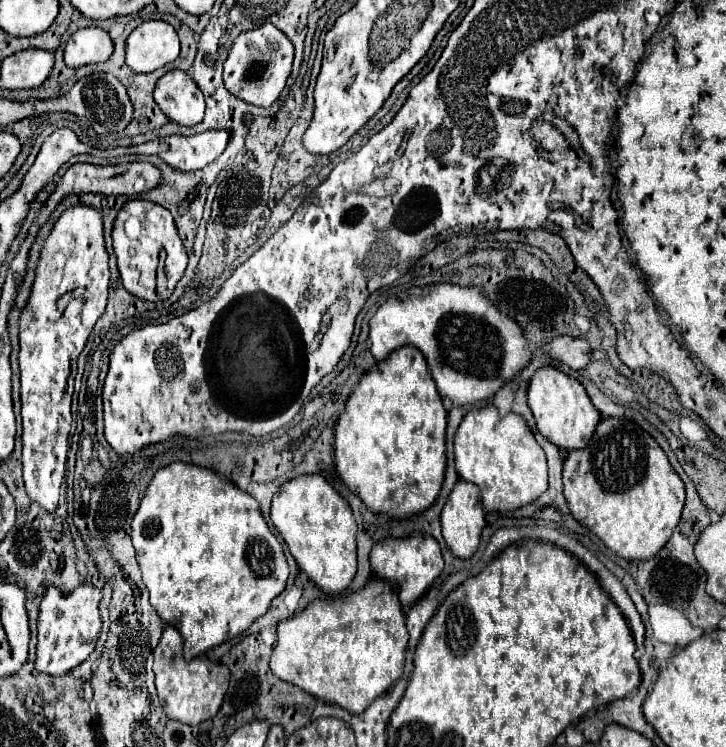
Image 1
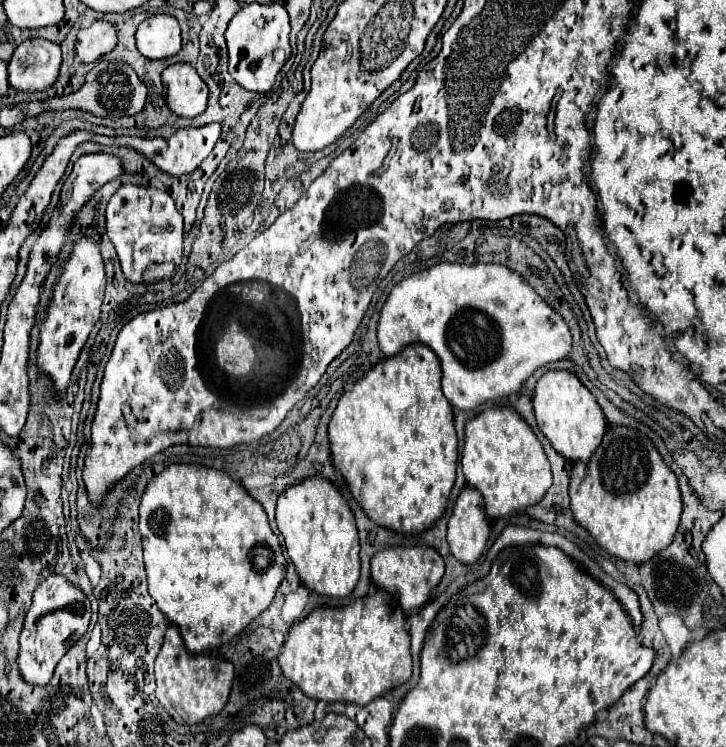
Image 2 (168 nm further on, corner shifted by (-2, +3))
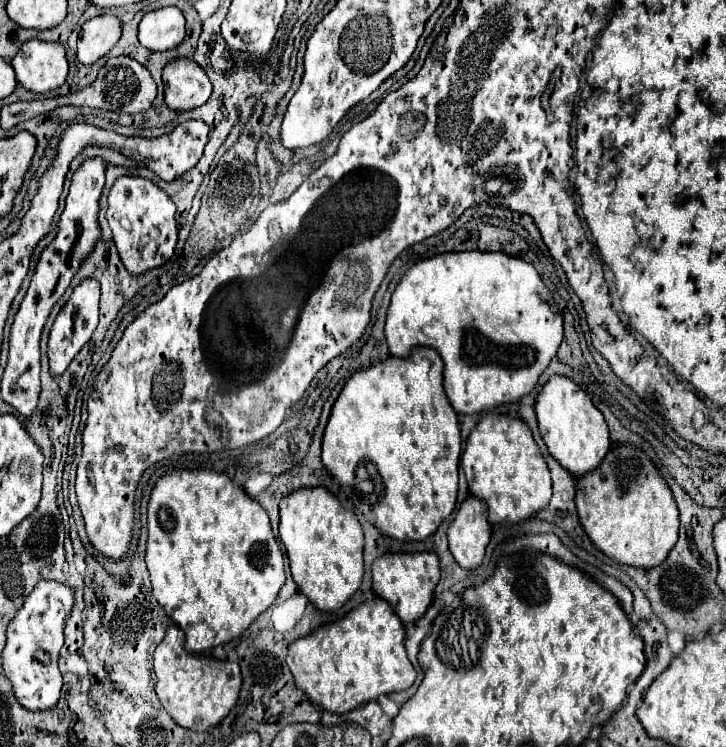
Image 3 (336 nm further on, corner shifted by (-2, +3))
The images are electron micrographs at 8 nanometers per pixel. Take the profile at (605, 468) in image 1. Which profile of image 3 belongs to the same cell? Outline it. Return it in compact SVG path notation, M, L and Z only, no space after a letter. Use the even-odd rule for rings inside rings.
M612 445L602 465L578 479L576 507L592 543L610 559L630 567L660 565L678 539L678 507L666 481L642 449Z

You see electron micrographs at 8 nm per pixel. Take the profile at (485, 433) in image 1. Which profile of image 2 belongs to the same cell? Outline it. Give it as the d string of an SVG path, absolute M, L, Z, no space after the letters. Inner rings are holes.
M486 407L466 423L464 433L464 477L468 485L474 485L484 495L486 513L490 519L512 515L538 503L546 495L546 489L552 485L550 463L538 437L516 409Z

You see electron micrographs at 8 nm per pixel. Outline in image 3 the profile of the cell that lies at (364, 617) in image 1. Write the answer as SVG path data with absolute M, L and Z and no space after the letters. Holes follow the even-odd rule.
M374 597L352 609L344 619L322 625L288 647L288 665L298 689L330 713L348 713L368 701L408 689L416 669L406 657L404 625L388 601Z

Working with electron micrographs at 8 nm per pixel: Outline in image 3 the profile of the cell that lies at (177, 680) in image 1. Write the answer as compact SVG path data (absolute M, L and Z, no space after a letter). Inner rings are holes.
M170 625L166 637L158 643L154 651L154 671L158 677L156 693L162 707L180 727L192 731L208 731L214 729L238 701L238 693L242 687L240 665L230 659L218 661L214 657L188 653L184 649L184 641L186 639L182 629Z

